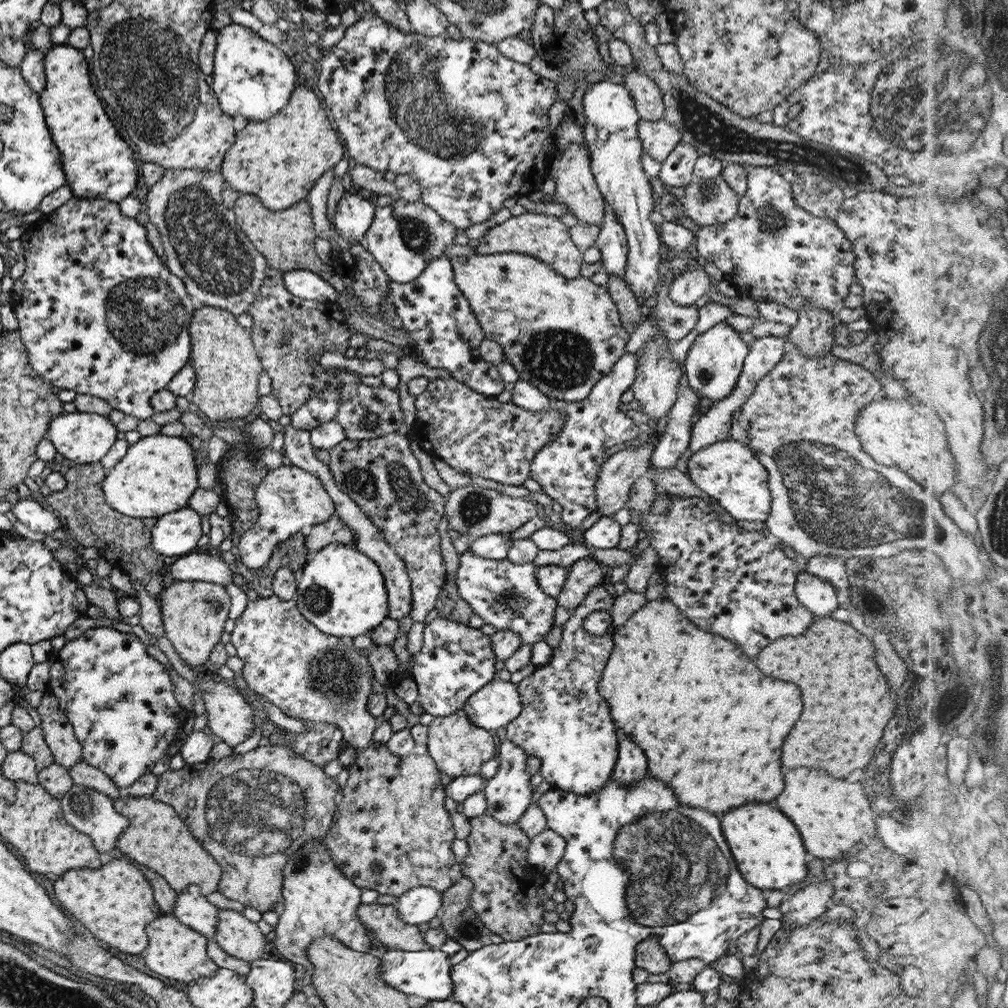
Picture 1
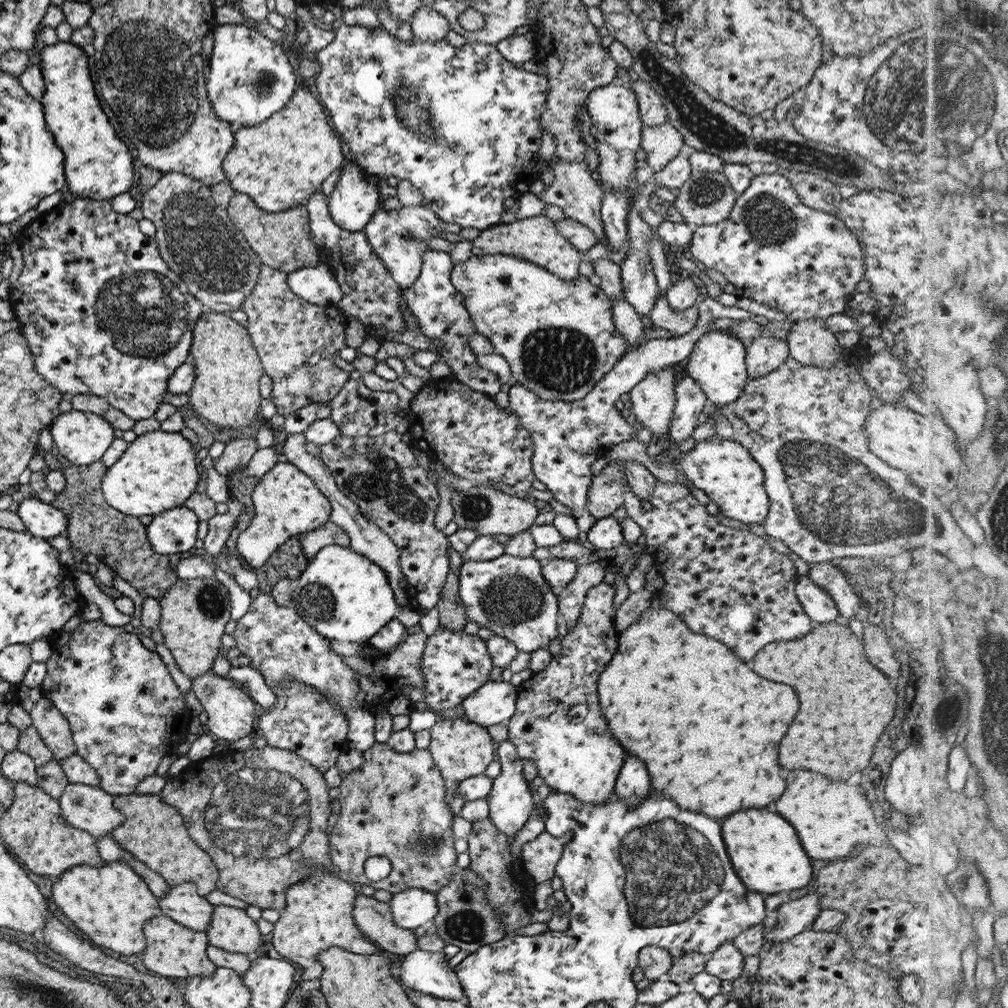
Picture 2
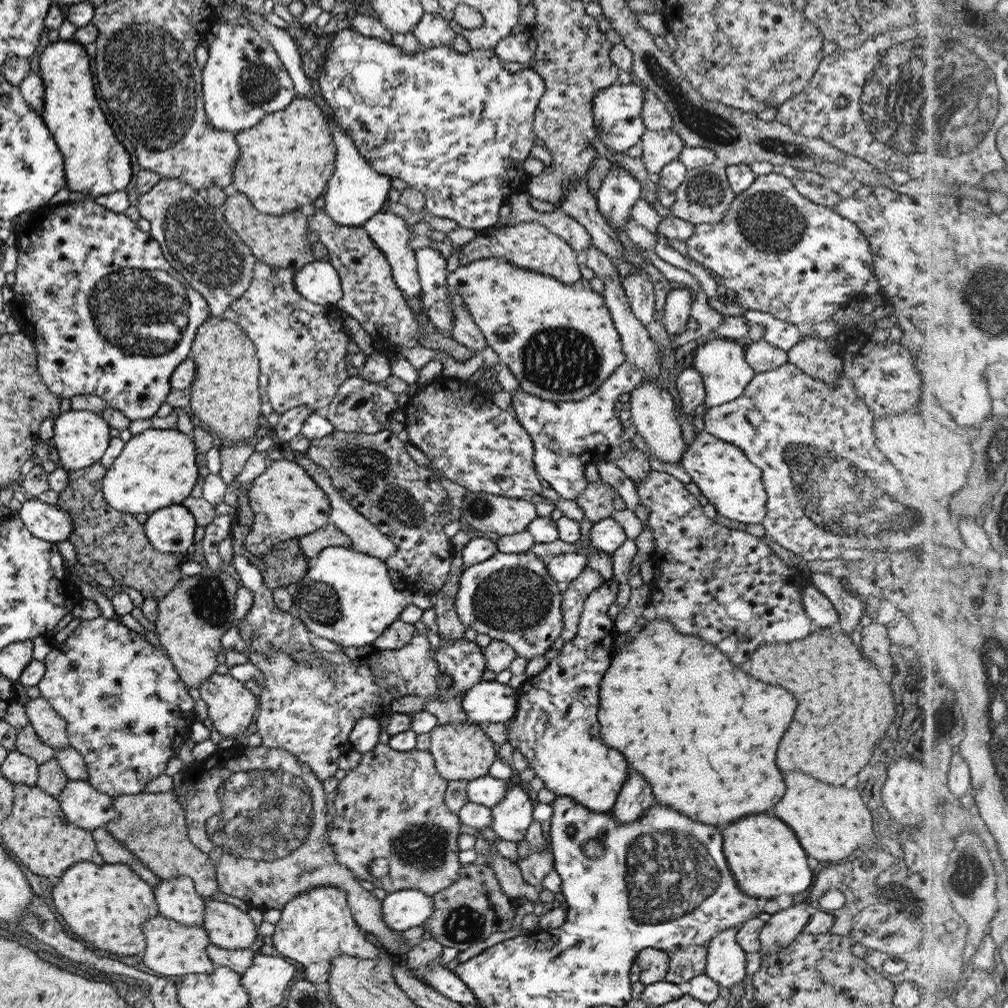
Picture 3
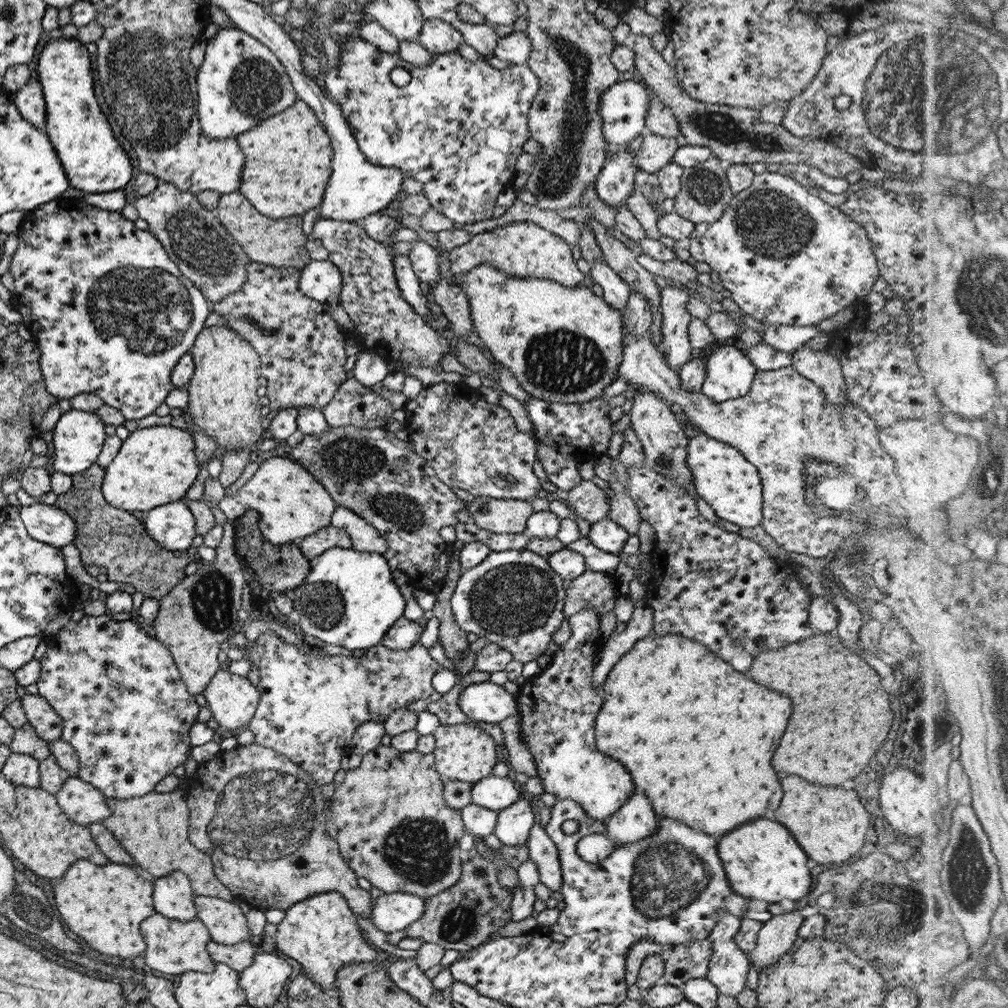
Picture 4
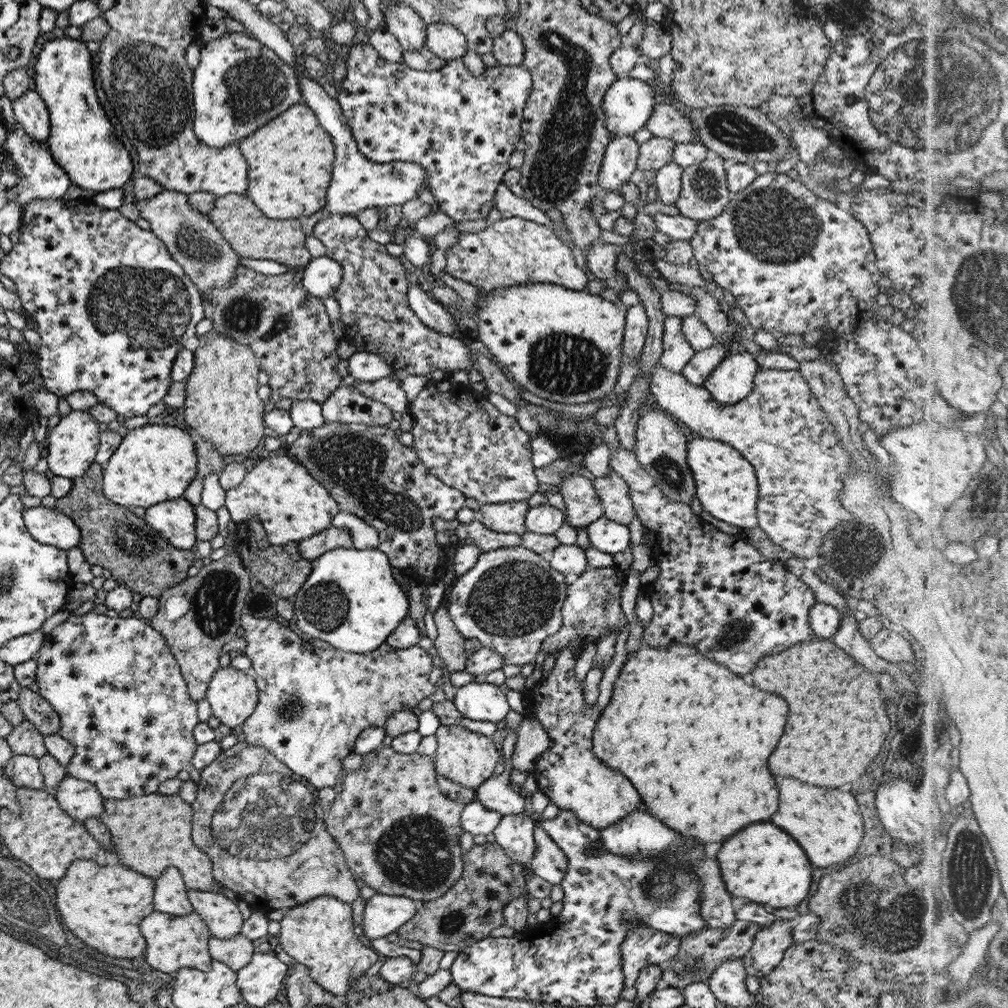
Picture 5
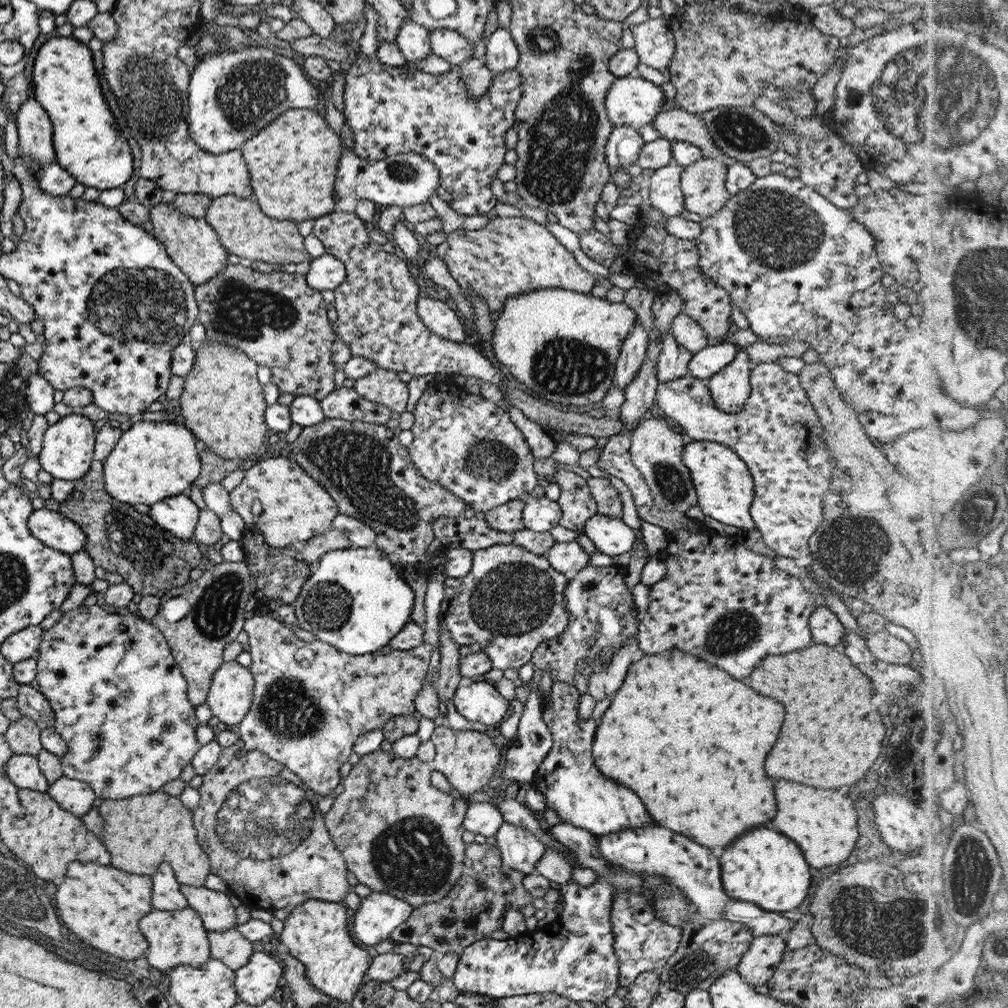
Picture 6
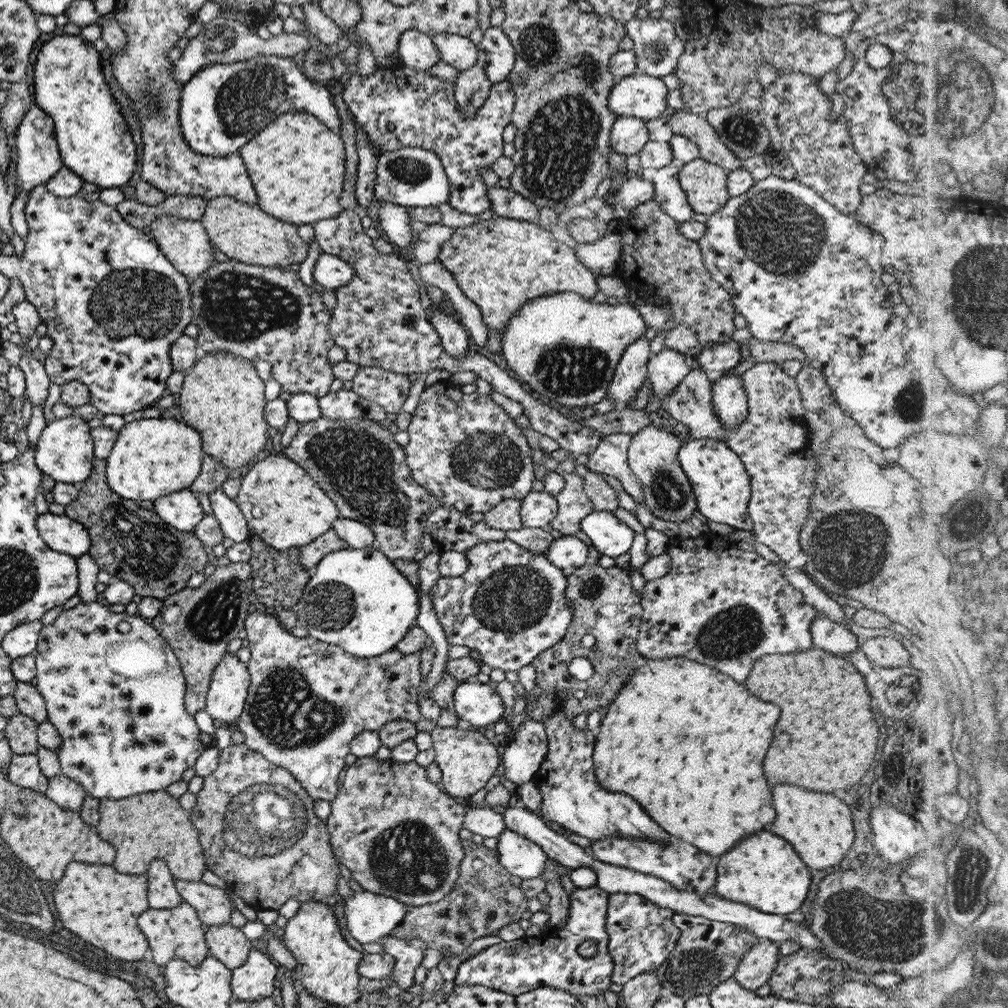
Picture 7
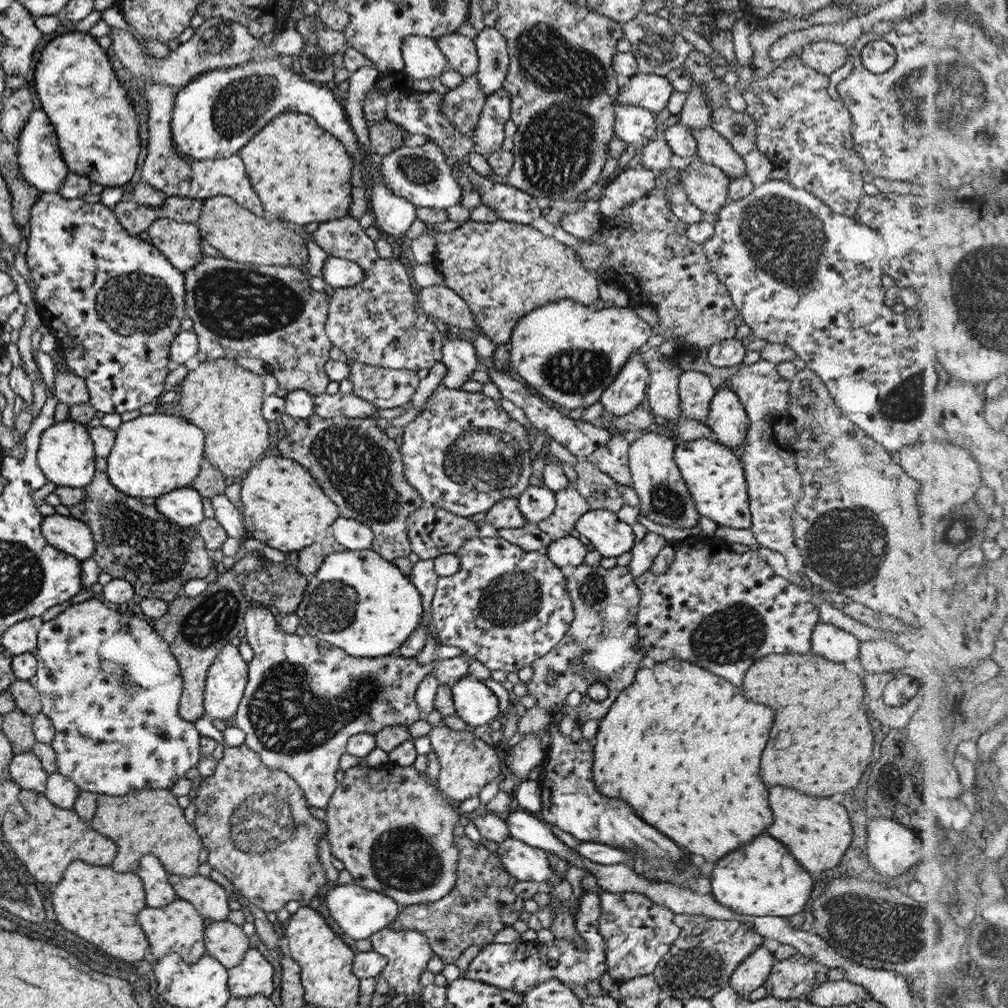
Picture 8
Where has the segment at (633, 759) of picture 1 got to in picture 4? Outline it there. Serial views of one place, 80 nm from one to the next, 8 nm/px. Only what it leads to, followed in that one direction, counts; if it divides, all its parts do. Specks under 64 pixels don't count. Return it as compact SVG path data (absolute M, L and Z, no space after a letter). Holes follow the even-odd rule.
M634 786L628 799L605 822L612 850L620 844L650 837L658 827L656 820L645 792Z

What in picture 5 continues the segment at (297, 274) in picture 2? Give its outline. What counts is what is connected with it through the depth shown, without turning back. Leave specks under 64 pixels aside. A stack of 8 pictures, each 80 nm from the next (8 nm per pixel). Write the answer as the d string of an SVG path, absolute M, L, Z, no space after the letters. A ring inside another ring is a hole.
M323 255L311 260L302 268L301 286L304 292L324 299L334 296L342 279L342 268L338 262Z

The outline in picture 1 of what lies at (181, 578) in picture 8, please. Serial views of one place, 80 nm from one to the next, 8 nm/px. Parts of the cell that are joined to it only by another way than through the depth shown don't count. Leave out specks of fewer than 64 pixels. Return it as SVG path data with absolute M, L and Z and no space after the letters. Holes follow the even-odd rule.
M100 461L77 465L75 468L63 468L61 476L66 481L65 488L59 492L50 491L44 496L44 503L59 512L66 520L70 538L84 548L94 548L100 558L121 569L130 580L143 584L150 597L161 594L168 579L160 576L160 568L165 567L165 557L155 553L150 546L150 528L141 523L140 518L127 518L113 510L105 501L102 493L102 481L107 470Z

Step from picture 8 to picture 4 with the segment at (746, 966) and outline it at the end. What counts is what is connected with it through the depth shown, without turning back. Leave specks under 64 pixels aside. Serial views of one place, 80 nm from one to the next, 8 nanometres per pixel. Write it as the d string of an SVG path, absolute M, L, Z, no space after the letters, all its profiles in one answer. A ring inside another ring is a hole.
M793 910L788 914L771 916L763 923L757 932L753 951L747 954L751 967L758 971L777 962L793 944L802 921L799 912Z

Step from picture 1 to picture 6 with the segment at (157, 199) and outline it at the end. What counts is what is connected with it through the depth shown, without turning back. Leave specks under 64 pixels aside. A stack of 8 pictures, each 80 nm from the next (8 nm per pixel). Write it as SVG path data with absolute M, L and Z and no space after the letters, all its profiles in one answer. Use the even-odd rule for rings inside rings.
M159 202L148 210L153 236L165 247L167 256L192 285L215 278L228 264L228 252L221 246L214 230L203 219L193 218L173 210L169 202Z

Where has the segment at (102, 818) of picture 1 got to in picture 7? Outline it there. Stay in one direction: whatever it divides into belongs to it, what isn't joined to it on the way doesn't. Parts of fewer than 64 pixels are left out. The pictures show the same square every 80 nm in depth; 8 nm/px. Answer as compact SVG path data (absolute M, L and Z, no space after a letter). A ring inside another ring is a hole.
M61 774L48 779L44 794L61 808L71 811L79 811L87 795L80 784Z

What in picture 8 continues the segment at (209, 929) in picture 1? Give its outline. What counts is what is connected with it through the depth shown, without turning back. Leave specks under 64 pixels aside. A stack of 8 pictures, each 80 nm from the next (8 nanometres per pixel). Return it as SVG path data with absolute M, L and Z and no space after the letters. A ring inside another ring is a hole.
M143 854L139 859L137 876L141 878L145 890L145 905L148 908L165 906L177 899L167 882L168 875L156 856Z

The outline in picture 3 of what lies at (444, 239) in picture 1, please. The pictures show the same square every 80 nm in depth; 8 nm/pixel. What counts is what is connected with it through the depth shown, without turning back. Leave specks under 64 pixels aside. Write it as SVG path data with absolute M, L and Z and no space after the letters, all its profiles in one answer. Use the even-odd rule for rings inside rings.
M382 210L369 217L362 224L362 227L372 240L372 243L384 253L384 259L390 266L393 282L400 290L403 298L407 298L407 300L409 300L409 298L417 298L420 294L420 284L416 271L416 260L414 251L407 245L407 242L413 238L410 233L412 226L407 225L403 218L389 211Z

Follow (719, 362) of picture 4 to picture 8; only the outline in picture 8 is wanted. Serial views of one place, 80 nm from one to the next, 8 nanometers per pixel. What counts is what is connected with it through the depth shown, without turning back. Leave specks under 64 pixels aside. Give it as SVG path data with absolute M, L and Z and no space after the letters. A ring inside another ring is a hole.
M723 382L719 388L714 389L714 395L710 401L707 419L705 420L705 425L711 431L713 440L731 450L735 456L740 453L740 448L743 448L743 440L747 436L747 418L737 400L734 390Z

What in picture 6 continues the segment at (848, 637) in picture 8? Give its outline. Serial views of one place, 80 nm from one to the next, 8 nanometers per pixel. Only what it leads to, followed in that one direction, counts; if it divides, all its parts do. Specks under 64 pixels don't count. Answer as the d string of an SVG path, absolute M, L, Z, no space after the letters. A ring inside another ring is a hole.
M825 605L816 606L808 618L808 627L813 642L826 644L835 648L842 646L845 628Z

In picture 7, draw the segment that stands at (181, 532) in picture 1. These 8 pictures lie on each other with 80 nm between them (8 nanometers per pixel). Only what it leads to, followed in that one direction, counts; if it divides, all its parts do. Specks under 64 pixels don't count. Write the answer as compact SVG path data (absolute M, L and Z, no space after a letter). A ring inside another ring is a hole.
M189 489L156 498L152 504L152 511L179 532L190 532L204 515L197 497Z

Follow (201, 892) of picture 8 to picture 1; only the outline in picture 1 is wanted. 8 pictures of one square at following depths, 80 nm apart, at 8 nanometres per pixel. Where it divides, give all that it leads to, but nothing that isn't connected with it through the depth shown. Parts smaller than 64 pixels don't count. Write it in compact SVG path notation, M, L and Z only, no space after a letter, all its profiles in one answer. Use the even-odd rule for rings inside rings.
M217 910L217 924L213 941L227 955L240 958L249 963L251 960L261 959L263 947L267 940L264 939L264 935L261 934L257 925L246 920L242 914L231 910Z

